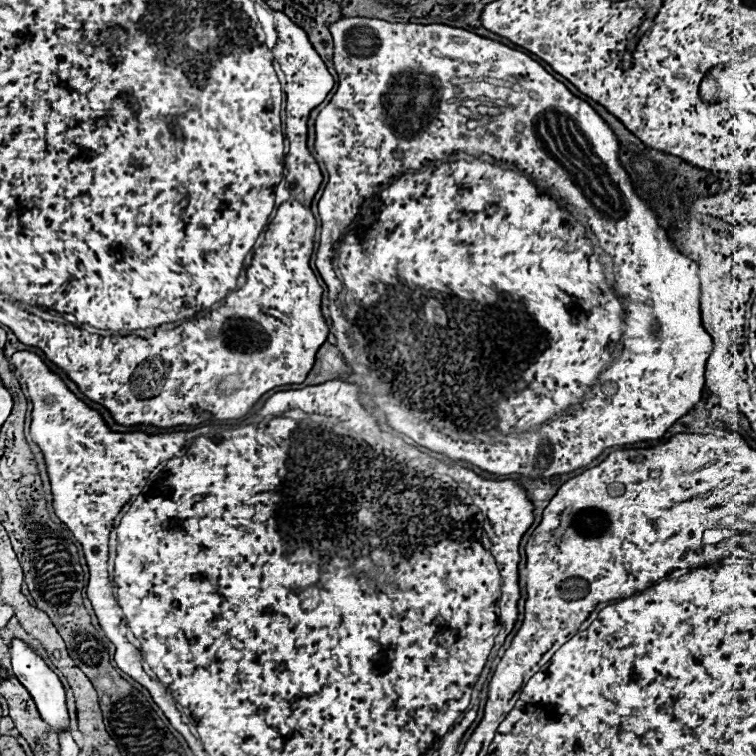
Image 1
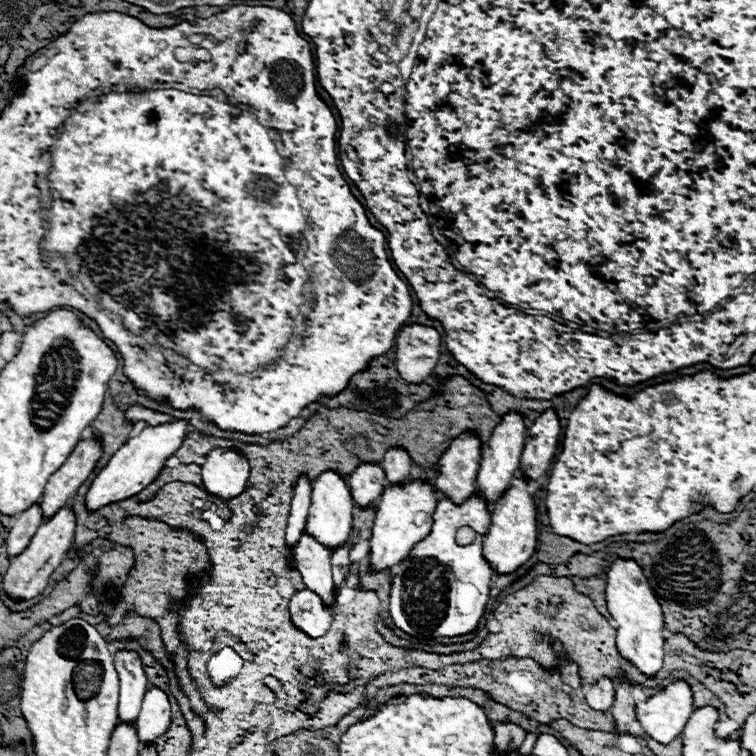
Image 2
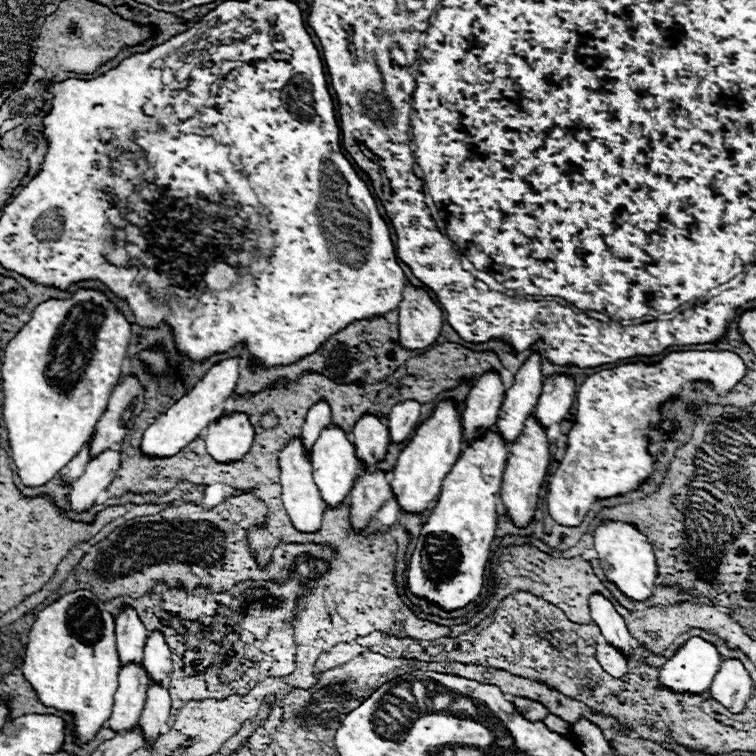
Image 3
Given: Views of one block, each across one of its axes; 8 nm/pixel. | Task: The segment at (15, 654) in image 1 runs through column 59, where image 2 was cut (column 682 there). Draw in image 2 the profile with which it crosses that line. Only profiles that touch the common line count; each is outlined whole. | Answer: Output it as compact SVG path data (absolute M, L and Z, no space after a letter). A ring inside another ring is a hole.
M676 680L648 700L636 704L642 730L662 744L672 742L684 730L692 712L694 696L686 680Z

